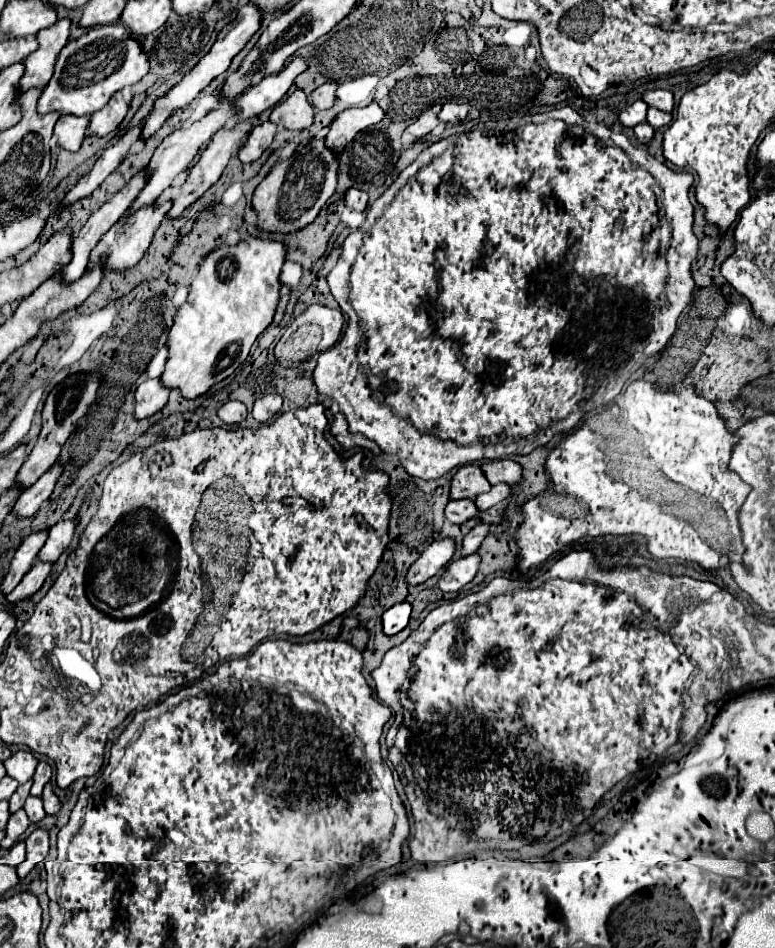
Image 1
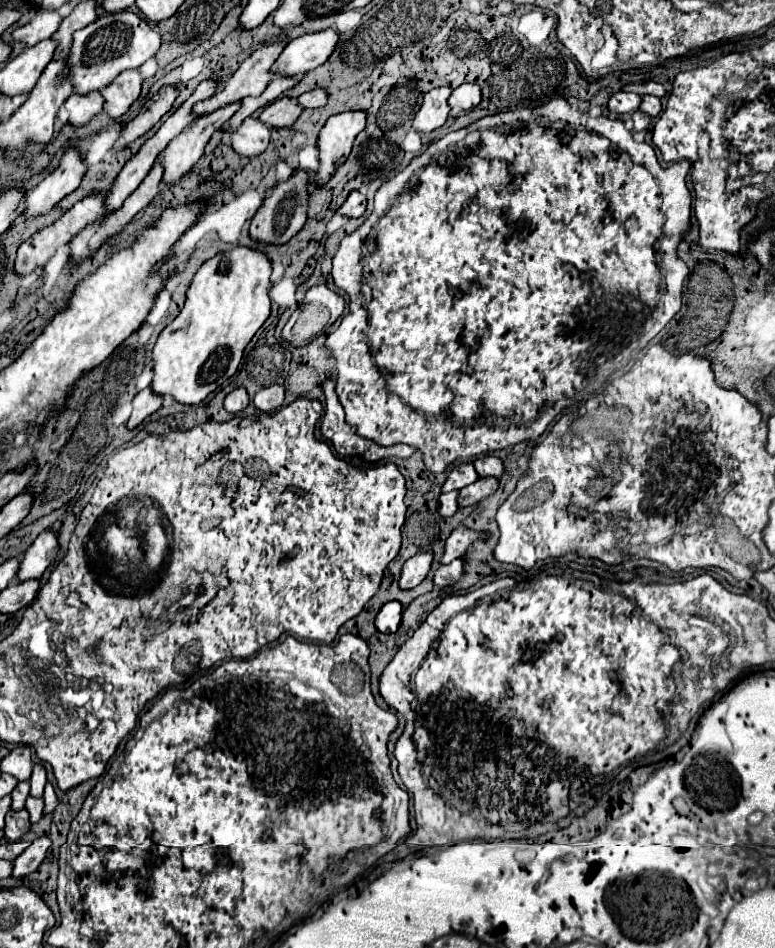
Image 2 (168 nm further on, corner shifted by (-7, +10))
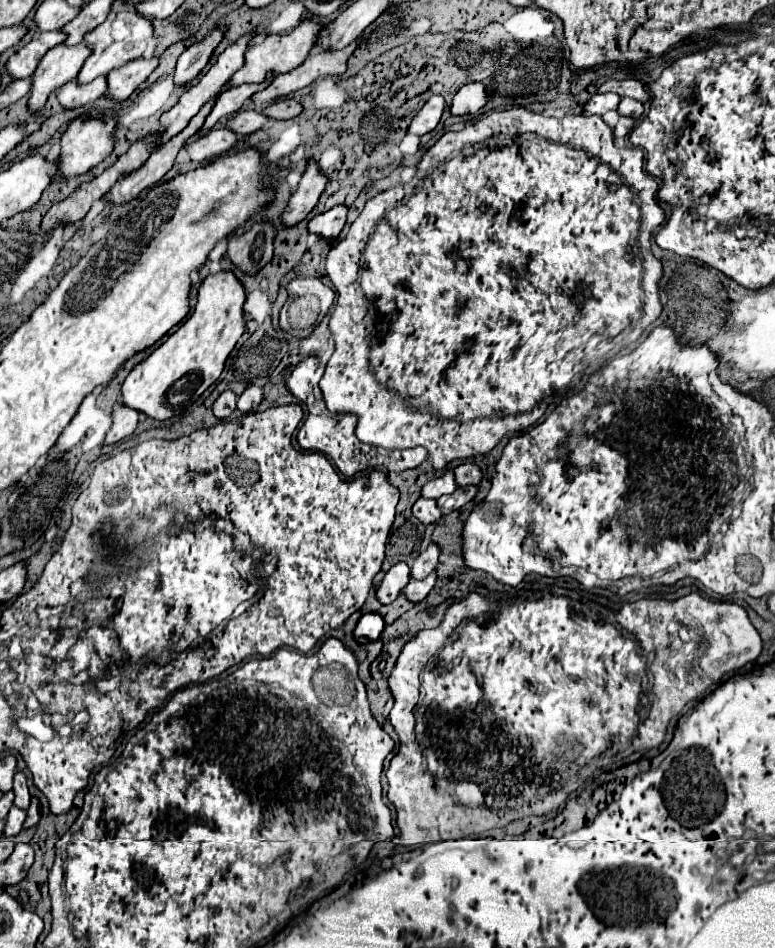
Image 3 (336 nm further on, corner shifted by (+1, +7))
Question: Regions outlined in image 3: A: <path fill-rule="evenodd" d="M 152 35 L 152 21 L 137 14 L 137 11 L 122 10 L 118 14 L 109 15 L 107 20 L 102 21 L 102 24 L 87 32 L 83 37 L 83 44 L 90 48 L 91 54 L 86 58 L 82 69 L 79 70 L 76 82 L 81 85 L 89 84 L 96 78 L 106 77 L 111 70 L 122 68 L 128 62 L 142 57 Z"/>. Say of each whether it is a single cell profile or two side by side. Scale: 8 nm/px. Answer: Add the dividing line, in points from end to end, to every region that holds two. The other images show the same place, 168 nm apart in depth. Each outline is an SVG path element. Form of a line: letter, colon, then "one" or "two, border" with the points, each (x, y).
A: one

